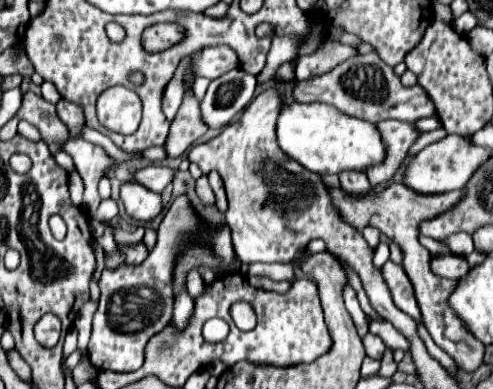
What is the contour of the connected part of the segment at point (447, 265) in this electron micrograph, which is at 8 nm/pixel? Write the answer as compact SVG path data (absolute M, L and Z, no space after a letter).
M438 255L432 257L430 269L435 275L446 279L462 279L470 271L470 265L464 257L458 255Z

